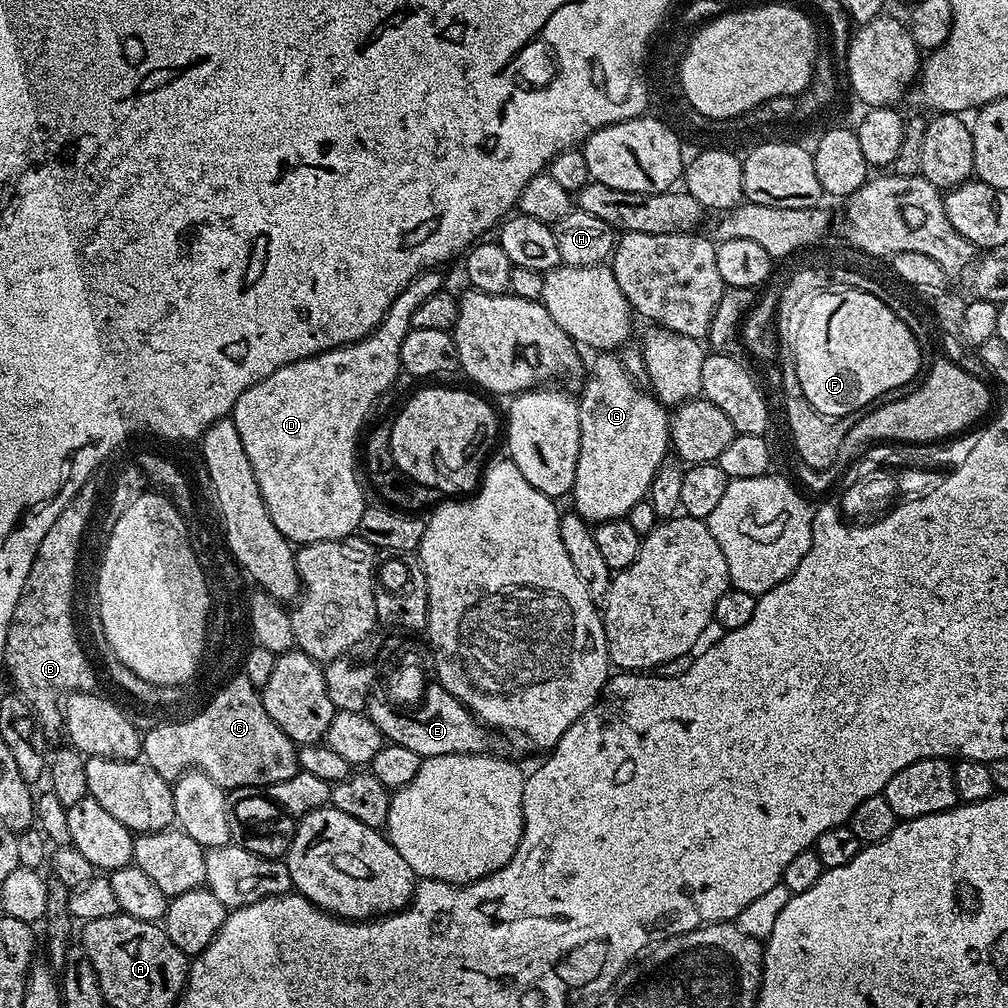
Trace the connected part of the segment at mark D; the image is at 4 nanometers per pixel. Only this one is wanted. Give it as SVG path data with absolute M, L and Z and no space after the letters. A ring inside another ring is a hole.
M440 270L419 272L394 298L384 321L369 336L274 370L274 374L247 388L232 407L230 419L238 430L238 438L242 438L246 458L250 458L250 466L254 470L254 478L258 482L266 510L274 526L278 526L278 530L293 545L343 540L359 529L366 507L364 492L356 477L360 427L363 426L372 403L395 382L396 375L401 375L400 351L406 334L413 329L414 310L422 306L422 302L426 302L430 294L445 287L442 273Z

